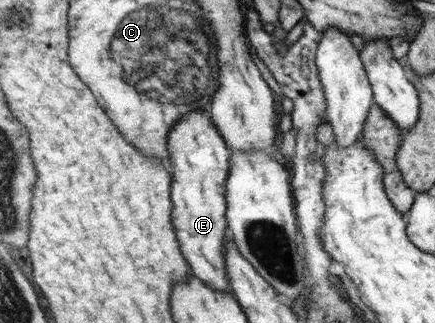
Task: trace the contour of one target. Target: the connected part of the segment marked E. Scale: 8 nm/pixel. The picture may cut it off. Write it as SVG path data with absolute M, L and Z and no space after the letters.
M191 110L185 115L169 135L169 153L174 163L172 199L174 204L174 228L178 233L178 242L182 254L186 258L189 269L195 277L202 279L210 288L221 293L232 293L232 288L226 274L226 261L224 256L224 241L228 235L226 217L227 177L229 177L230 157L232 150L219 133L212 117L203 110Z

